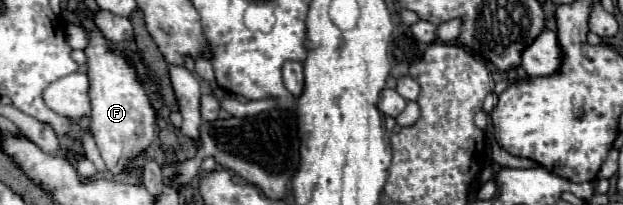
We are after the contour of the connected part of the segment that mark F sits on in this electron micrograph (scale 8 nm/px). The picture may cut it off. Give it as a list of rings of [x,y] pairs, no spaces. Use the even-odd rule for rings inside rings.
[[[83,17],[83,27],[87,29],[91,41],[85,49],[89,65],[89,97],[91,97],[91,133],[101,151],[107,169],[113,175],[121,175],[133,159],[137,159],[155,139],[155,111],[149,103],[145,87],[141,87],[133,65],[117,51],[111,51],[107,39],[93,27],[91,19]]]

